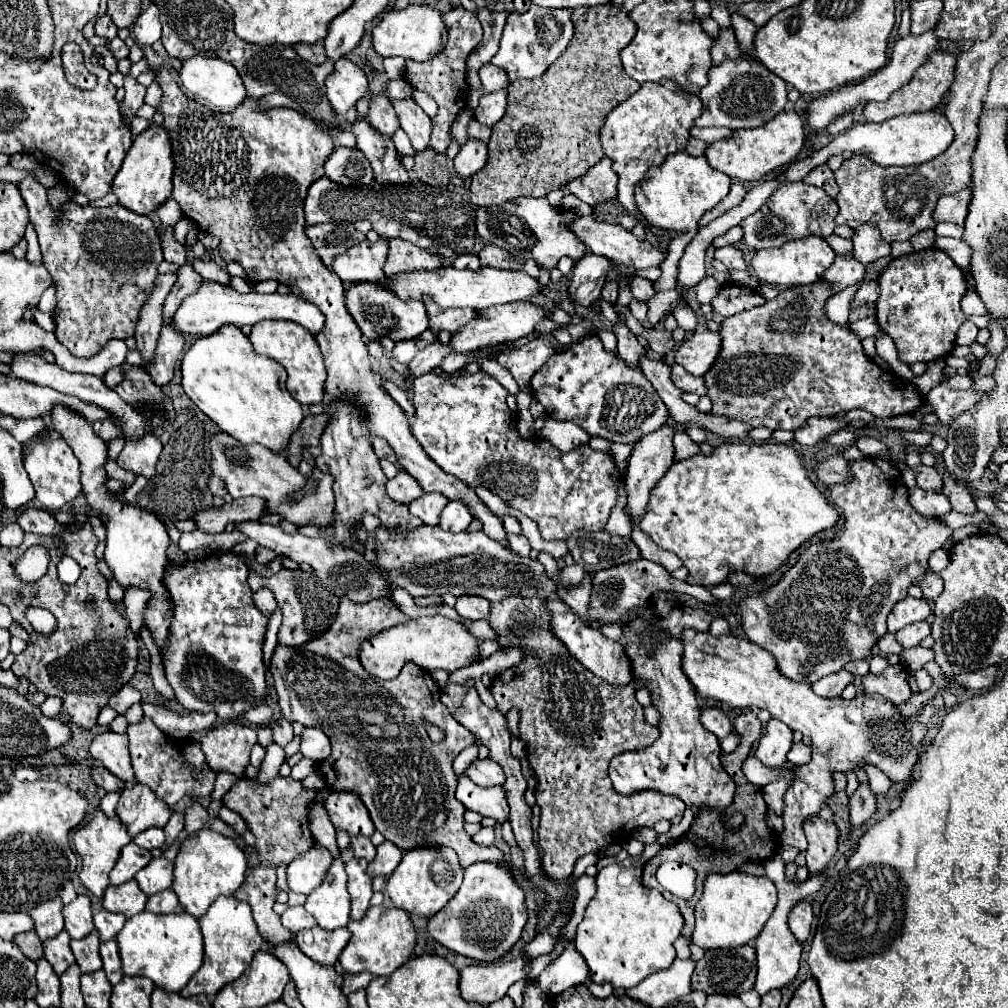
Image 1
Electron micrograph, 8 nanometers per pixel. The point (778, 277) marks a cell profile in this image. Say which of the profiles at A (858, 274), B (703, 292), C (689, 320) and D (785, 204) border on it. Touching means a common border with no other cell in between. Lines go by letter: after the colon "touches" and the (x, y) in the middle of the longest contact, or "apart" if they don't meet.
A: touches (829, 266)
B: apart
C: apart
D: touches (790, 240)

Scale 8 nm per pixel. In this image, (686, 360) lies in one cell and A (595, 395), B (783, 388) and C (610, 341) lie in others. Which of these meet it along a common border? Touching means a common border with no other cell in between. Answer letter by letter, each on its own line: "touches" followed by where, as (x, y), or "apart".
A: apart
B: touches (718, 354)
C: apart

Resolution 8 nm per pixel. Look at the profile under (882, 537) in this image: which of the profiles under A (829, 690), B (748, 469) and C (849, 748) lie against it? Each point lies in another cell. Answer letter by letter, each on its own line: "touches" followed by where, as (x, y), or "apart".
A: touches (827, 674)
B: touches (833, 505)
C: touches (776, 663)

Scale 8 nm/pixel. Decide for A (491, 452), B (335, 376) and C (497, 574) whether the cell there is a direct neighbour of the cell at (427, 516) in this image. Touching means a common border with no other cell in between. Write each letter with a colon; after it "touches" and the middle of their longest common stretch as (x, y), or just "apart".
A: apart
B: touches (438, 492)
C: touches (430, 524)

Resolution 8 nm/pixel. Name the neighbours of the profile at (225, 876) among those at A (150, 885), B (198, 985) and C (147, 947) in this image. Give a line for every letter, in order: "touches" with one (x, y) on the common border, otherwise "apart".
A: touches (173, 874)
B: touches (213, 902)
C: touches (190, 914)

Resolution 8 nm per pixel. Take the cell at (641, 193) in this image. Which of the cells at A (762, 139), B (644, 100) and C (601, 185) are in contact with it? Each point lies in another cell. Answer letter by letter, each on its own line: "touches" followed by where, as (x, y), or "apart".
A: touches (716, 168)
B: touches (644, 176)
C: apart

